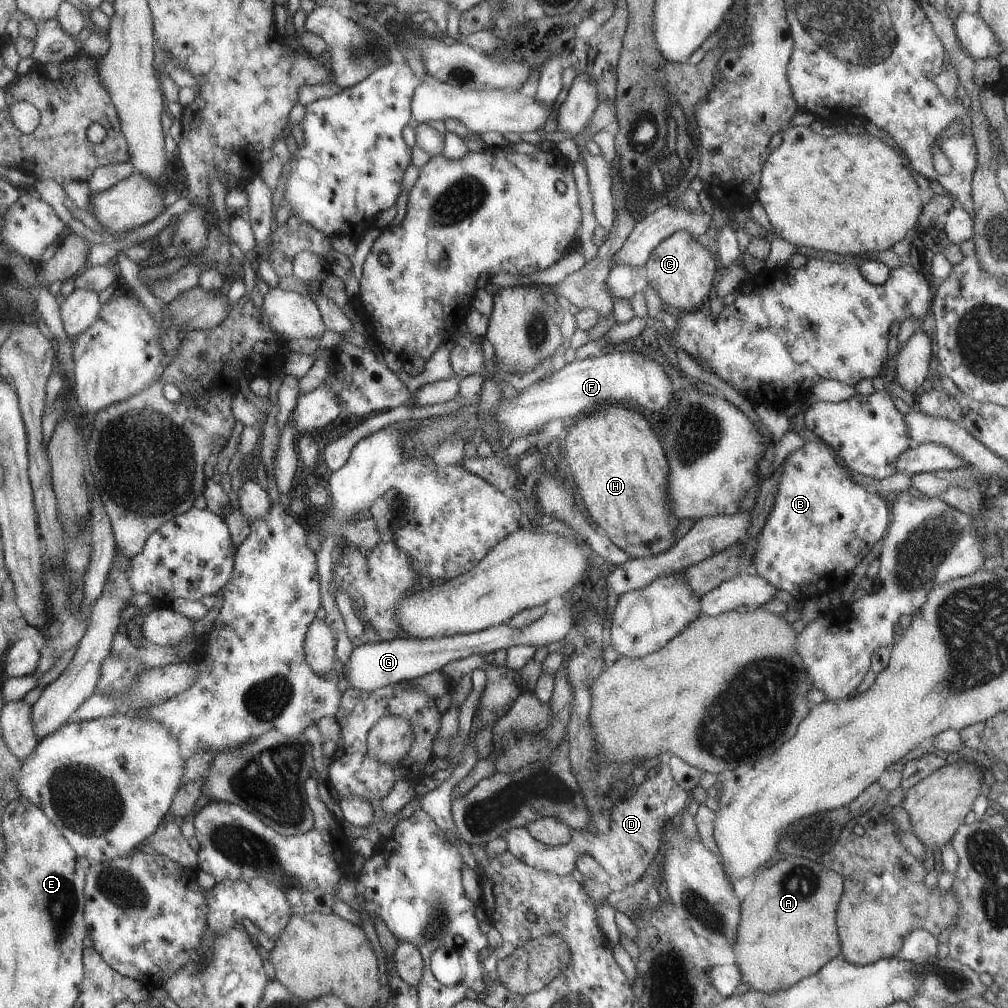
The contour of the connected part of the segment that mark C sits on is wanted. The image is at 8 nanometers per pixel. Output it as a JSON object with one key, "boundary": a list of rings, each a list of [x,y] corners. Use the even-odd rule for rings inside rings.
{"boundary":[[[685,230],[676,231],[663,238],[655,249],[649,252],[644,267],[647,273],[646,281],[657,292],[664,309],[675,314],[693,312],[699,308],[709,294],[711,284],[714,284],[715,260],[709,254],[709,248],[701,246]]]}

